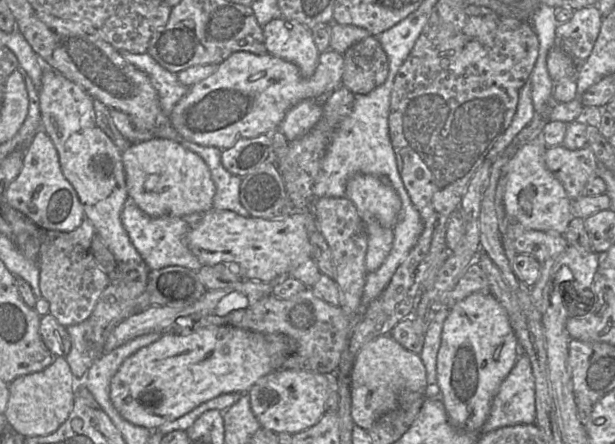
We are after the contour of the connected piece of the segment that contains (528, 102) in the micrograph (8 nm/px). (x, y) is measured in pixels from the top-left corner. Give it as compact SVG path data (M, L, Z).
M529 77L520 90L517 109L512 122L490 148L486 156L487 160L494 161L511 144L516 135L535 118L535 115Z

